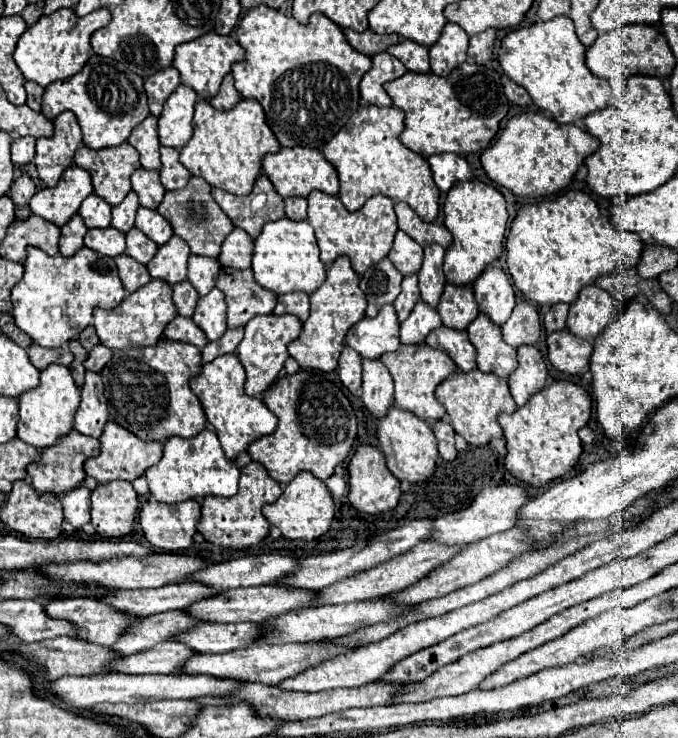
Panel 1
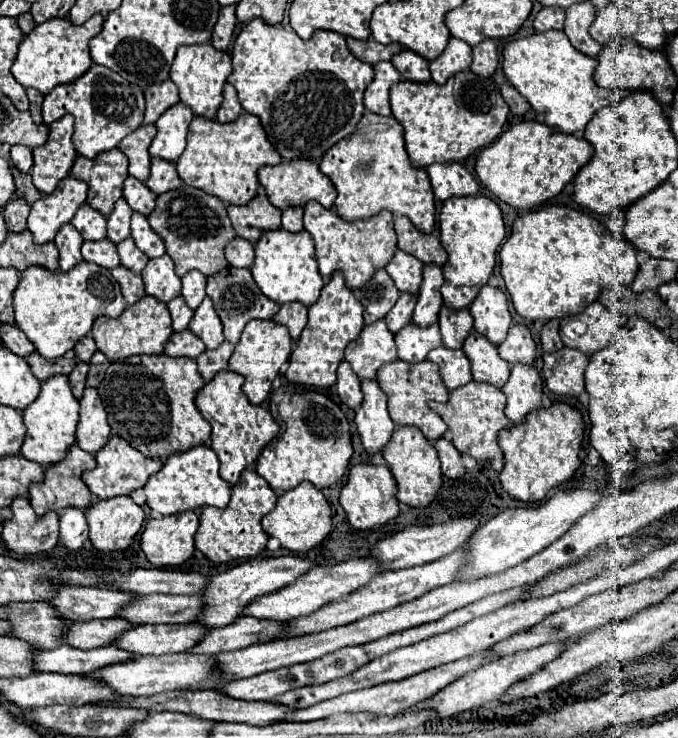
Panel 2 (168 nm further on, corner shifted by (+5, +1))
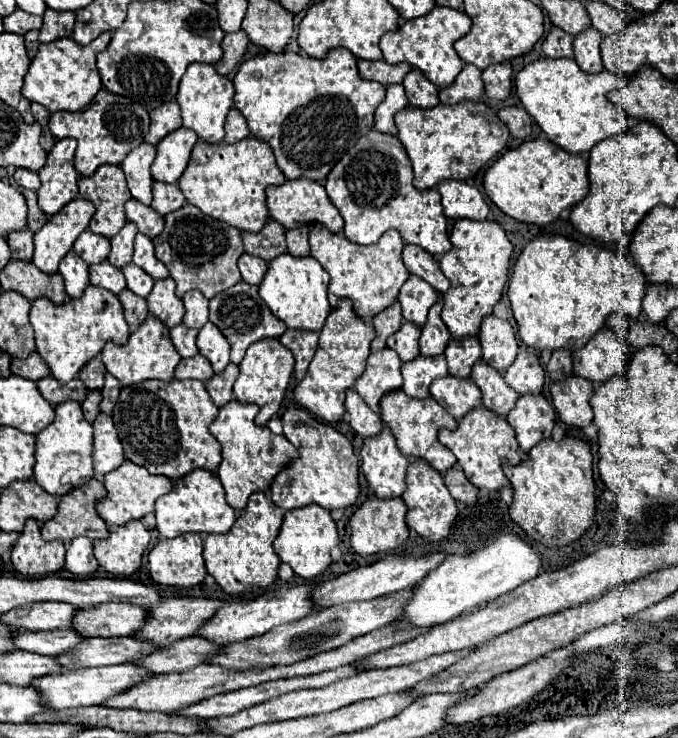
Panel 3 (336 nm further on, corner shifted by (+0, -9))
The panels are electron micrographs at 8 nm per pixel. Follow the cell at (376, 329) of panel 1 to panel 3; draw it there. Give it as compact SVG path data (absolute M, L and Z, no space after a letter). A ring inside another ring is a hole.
M383 349L379 353L371 353L367 359L365 373L357 379L355 391L363 397L363 401L379 413L379 401L385 393L401 389L401 363L395 351Z

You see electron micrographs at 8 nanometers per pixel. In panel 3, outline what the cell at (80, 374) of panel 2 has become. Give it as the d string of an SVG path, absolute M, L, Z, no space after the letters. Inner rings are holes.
M89 391L87 399L81 403L81 409L83 409L83 415L89 423L95 421L95 417L99 415L99 403L101 403L101 393L97 391Z

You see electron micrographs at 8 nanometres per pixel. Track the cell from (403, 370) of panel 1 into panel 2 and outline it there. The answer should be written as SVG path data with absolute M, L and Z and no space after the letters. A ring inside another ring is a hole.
M396 359L392 363L386 363L378 369L378 383L382 391L388 395L388 409L390 419L396 425L416 425L428 439L438 439L446 433L446 423L438 413L434 413L428 407L428 401L448 401L448 389L442 385L442 377L438 371L438 365L424 359L420 363L406 363L402 359Z

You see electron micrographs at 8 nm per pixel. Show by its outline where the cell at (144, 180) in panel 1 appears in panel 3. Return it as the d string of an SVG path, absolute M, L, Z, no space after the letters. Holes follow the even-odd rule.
M129 199L125 203L125 215L131 223L137 225L139 233L147 235L149 239L155 239L163 231L163 217L155 215L155 211L151 211L151 207L141 205L135 199Z

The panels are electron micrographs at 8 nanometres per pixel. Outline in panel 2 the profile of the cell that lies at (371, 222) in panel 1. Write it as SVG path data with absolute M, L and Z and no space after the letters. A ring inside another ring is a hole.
M308 201L304 205L304 229L316 241L316 261L322 277L330 277L334 271L342 271L350 289L362 287L374 275L376 269L384 267L386 261L390 261L396 249L396 233L390 211L380 211L372 219L348 223L318 201Z

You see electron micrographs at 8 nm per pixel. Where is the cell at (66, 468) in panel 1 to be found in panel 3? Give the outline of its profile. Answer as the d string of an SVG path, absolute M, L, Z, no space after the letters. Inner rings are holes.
M87 483L87 487L77 487L71 495L65 495L59 501L59 511L53 519L43 523L41 535L45 541L63 541L69 543L75 537L89 539L107 539L109 531L103 519L99 519L95 505L105 499L107 491L103 483Z

